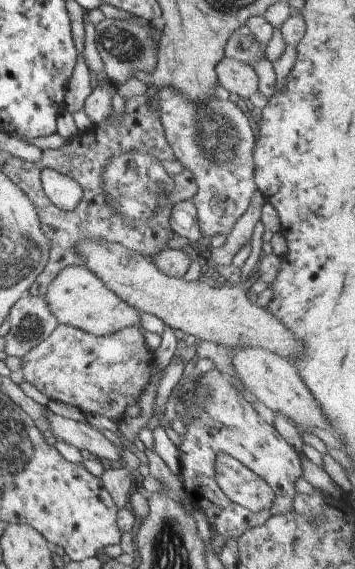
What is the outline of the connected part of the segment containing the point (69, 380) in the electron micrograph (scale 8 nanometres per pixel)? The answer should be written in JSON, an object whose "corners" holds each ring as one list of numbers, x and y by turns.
{"corners":[[57,324,53,332,36,347,33,347,23,358,20,372,24,381,46,395,52,401,60,401,66,405,73,405,84,415,104,416,108,421,115,423,124,417,124,409,130,405,137,405,142,393,159,381,163,370,158,370,154,364,154,352,146,346,142,329,128,326,114,333,104,336,93,336,81,329]]}

